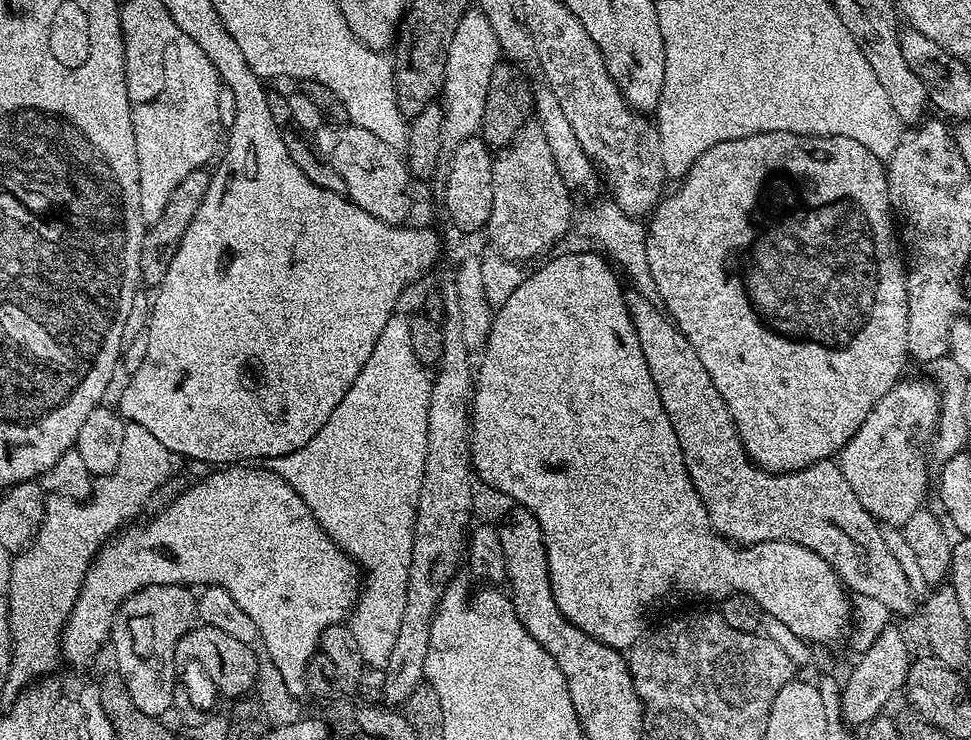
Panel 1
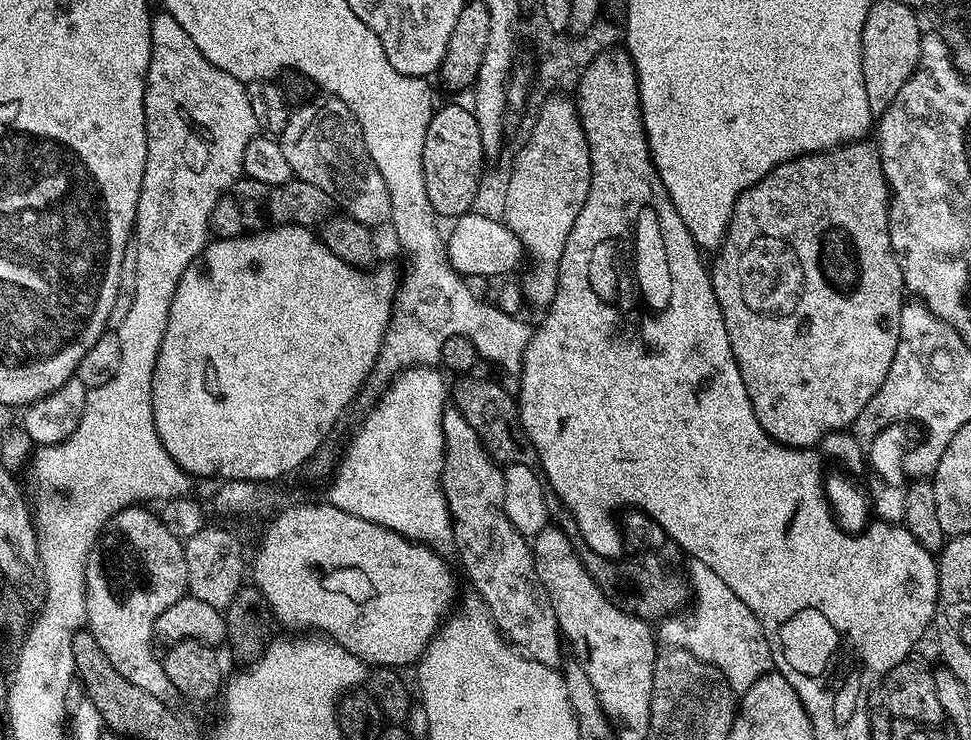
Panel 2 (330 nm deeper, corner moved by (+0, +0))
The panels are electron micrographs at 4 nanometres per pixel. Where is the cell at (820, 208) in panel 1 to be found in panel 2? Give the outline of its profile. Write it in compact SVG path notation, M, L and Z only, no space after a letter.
M853 142L823 152L811 152L808 156L787 160L770 170L770 174L763 176L736 199L728 223L728 233L715 253L716 261L710 264L714 294L726 322L726 334L730 338L734 359L738 362L738 370L746 386L750 406L754 406L754 414L762 430L766 430L766 434L773 440L790 448L812 448L819 445L820 439L826 434L851 426L858 414L862 414L862 406L866 406L866 402L878 394L882 382L886 382L886 374L890 374L890 362L894 362L894 350L898 350L900 315L906 303L906 289L902 270L890 242L888 179L884 177L877 145L868 143Z

